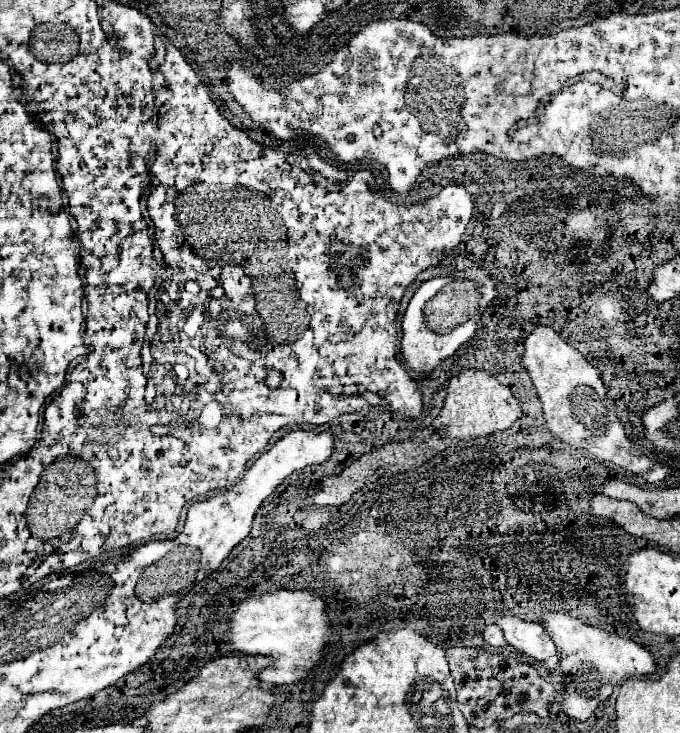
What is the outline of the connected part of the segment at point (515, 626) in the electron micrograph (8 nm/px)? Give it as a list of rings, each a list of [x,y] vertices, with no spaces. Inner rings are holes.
[[[500,613],[496,617],[496,625],[504,631],[504,639],[528,657],[546,661],[554,655],[554,641],[544,633],[540,623],[524,621],[512,613]]]

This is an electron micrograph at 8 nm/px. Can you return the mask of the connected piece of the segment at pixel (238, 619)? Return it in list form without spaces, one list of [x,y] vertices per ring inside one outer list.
[[[278,589],[276,593],[248,597],[242,603],[238,603],[238,609],[230,615],[224,643],[244,655],[272,657],[274,665],[260,671],[262,683],[282,685],[294,683],[294,669],[312,669],[320,661],[322,649],[328,641],[330,621],[326,615],[324,599],[312,591]]]

